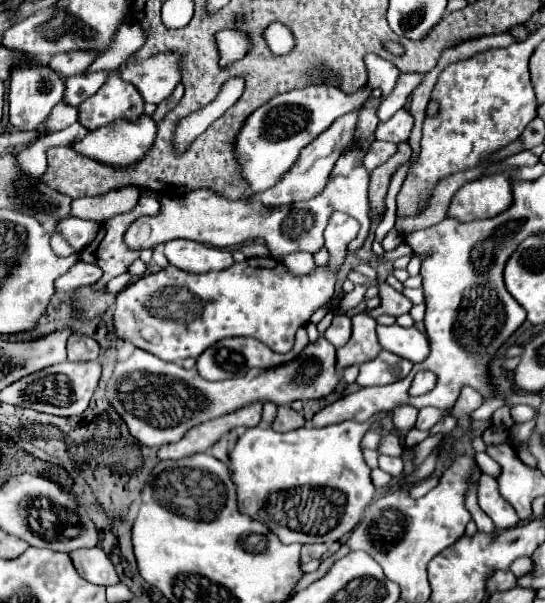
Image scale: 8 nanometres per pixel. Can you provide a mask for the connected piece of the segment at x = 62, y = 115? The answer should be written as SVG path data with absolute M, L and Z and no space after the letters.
M58 103L58 105L52 109L48 121L46 121L40 129L48 127L48 129L54 133L54 131L61 131L66 129L66 127L70 127L72 123L76 123L76 109L74 109L74 107L68 107L66 103Z

